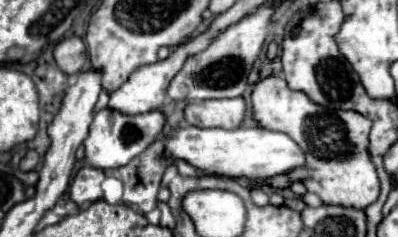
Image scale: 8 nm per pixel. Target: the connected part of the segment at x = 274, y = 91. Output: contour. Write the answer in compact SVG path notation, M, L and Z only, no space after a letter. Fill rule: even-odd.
M268 76L254 86L252 106L254 118L262 128L292 136L300 148L304 148L308 160L308 168L298 168L296 172L276 176L276 180L266 180L270 186L286 188L288 184L300 180L308 192L318 194L326 204L358 210L364 210L378 198L380 180L376 168L372 168L372 162L368 160L368 132L372 128L372 120L360 116L358 112L324 112L324 108L316 108L304 92L290 90L286 80L280 76ZM348 130L356 132L350 136Z

